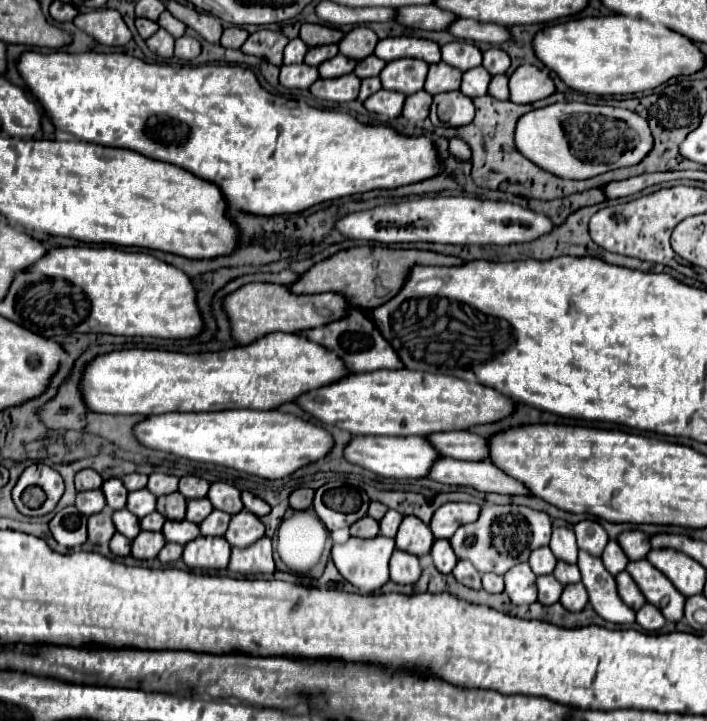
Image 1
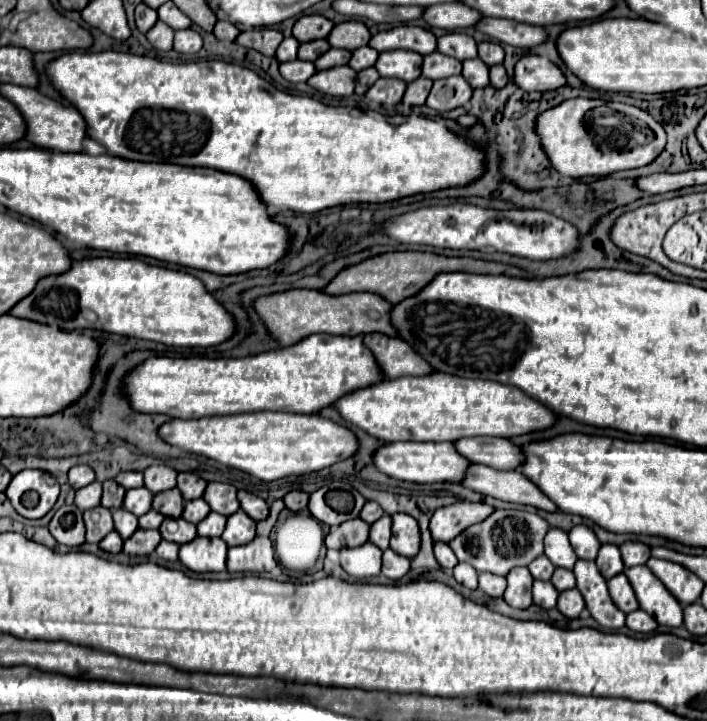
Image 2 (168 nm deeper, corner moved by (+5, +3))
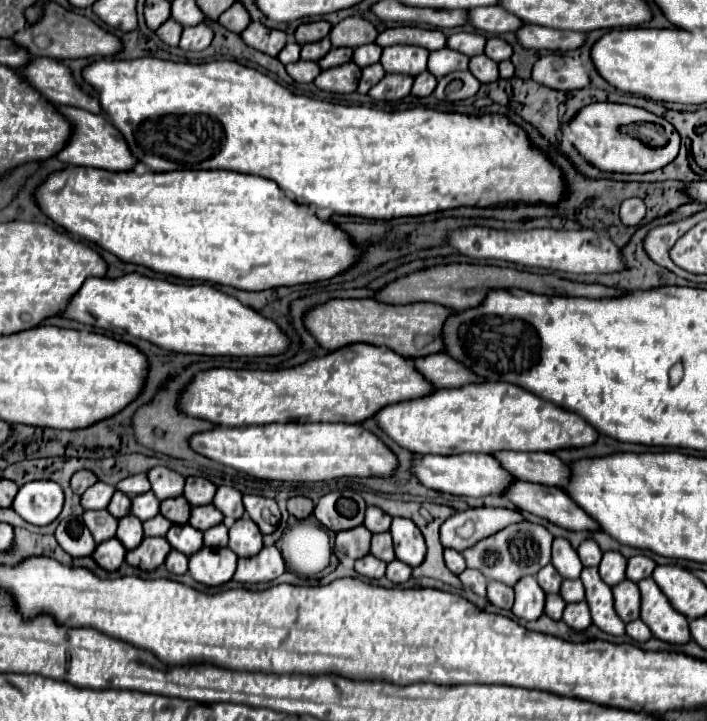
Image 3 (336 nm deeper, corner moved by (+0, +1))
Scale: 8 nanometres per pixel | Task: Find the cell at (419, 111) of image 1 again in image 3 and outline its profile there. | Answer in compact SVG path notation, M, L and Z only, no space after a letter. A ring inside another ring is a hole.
M424 71L414 79L412 95L414 97L428 97L434 91L434 87L436 87L436 77L430 71Z

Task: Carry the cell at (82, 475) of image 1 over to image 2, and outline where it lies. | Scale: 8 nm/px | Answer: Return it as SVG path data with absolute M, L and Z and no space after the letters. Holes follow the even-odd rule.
M75 465L71 471L69 471L69 485L73 489L81 489L89 483L95 481L95 473L89 465Z

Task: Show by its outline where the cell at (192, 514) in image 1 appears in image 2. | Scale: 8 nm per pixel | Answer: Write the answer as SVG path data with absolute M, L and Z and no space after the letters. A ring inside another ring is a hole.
M193 499L193 501L187 501L185 503L185 509L183 509L183 515L181 517L185 517L185 521L197 525L209 513L211 513L211 509L209 509L209 505L203 499Z

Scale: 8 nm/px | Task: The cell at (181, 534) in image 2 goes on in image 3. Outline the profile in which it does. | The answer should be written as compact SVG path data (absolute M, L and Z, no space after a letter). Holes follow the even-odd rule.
M184 523L184 525L172 525L170 531L166 533L168 543L172 545L172 549L184 553L184 555L194 555L196 551L202 549L202 531L194 529L192 525Z

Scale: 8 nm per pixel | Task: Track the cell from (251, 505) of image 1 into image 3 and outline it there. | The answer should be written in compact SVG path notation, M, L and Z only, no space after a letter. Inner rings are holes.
M245 494L242 498L246 513L250 519L258 525L262 533L272 533L276 531L280 523L280 509L274 499L266 499L255 494Z

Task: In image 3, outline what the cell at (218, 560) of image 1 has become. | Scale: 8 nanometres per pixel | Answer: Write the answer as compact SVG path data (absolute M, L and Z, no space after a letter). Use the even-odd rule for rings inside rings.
M202 547L198 553L190 557L188 571L190 575L204 585L222 585L232 579L236 571L236 553L228 547L210 549Z

